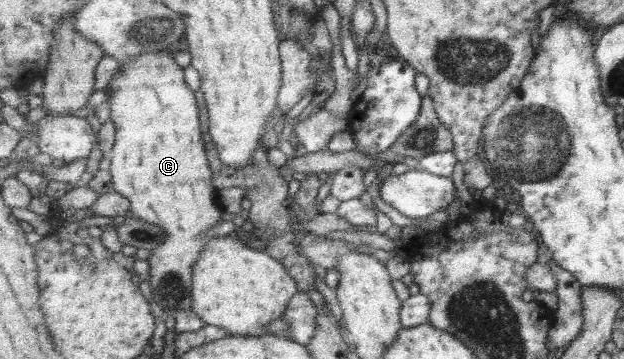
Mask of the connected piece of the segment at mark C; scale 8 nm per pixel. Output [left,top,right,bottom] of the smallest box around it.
[106,48,228,319]

